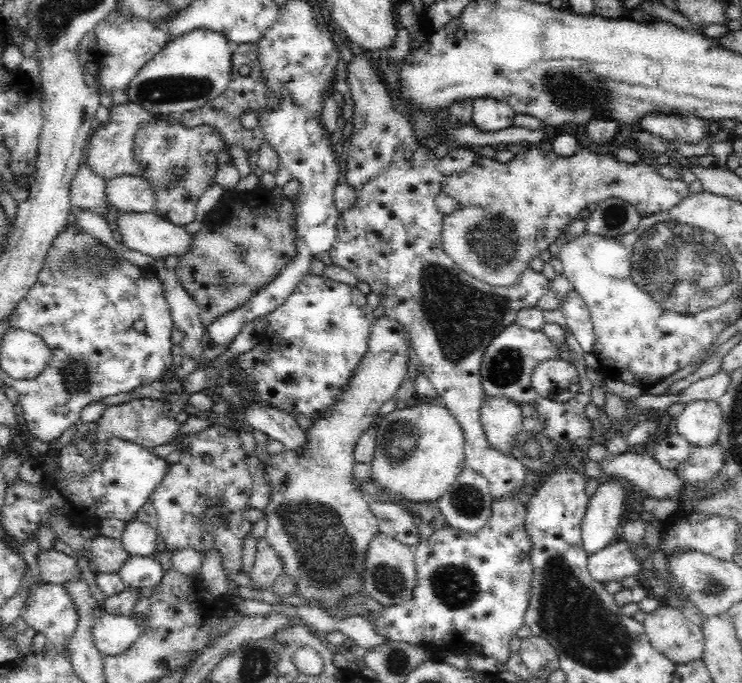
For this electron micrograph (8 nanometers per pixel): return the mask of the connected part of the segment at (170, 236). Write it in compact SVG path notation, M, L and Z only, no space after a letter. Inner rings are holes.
M118 211L114 218L115 229L122 237L120 244L126 250L136 250L142 252L146 256L152 256L159 259L165 259L170 254L180 256L183 252L189 250L193 246L192 234L186 233L182 226L172 224L169 220L164 220L158 216L155 211L148 212L124 212Z

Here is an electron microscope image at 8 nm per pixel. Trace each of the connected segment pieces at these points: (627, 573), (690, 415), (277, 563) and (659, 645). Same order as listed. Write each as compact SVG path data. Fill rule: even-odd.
M613 542L609 546L590 553L587 568L598 583L606 581L621 583L626 577L639 576L641 564L632 557L628 543Z
M689 400L676 419L678 432L691 444L708 447L720 436L723 412L715 400Z
M265 539L257 542L255 557L255 567L250 573L252 580L261 586L261 589L269 588L276 578L284 574L283 561Z
M663 602L646 615L642 624L652 647L674 664L703 658L704 634L678 607Z

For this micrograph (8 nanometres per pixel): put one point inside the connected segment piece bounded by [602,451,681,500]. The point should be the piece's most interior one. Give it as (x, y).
(644, 471)

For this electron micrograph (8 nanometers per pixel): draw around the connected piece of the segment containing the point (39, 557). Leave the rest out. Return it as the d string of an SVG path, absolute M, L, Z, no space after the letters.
M52 547L48 550L38 550L36 555L38 573L46 584L68 584L70 580L76 580L80 574L77 561L70 555L56 552Z

